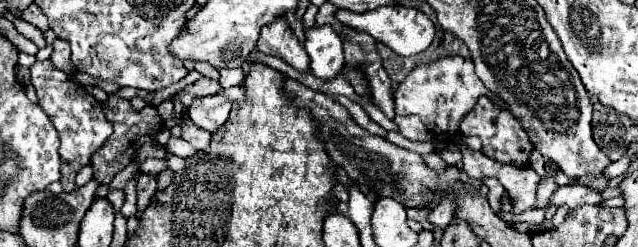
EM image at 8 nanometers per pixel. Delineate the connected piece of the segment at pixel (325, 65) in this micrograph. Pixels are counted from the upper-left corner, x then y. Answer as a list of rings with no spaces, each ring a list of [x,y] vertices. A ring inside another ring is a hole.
[[[330,25],[312,27],[306,31],[306,53],[310,55],[310,69],[316,77],[328,81],[344,67],[342,39]]]

